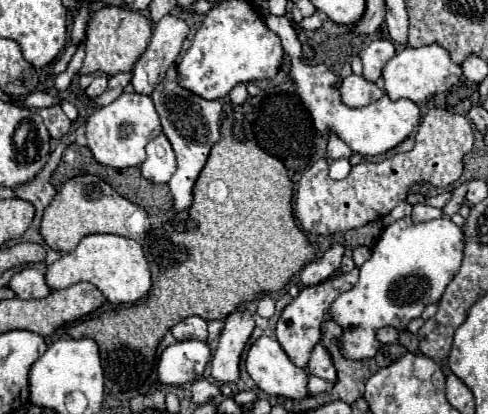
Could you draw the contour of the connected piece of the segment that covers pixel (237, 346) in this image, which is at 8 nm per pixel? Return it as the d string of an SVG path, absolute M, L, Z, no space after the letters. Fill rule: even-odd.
M236 310L224 320L224 330L218 348L212 356L212 378L222 384L240 380L240 356L254 330L254 320L248 310Z

